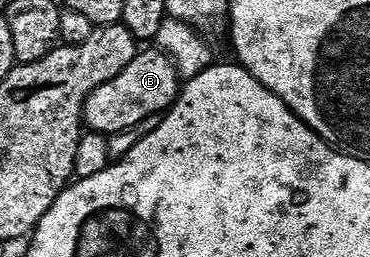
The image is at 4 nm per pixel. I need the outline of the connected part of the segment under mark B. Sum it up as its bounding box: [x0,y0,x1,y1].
[83,50,182,138]

